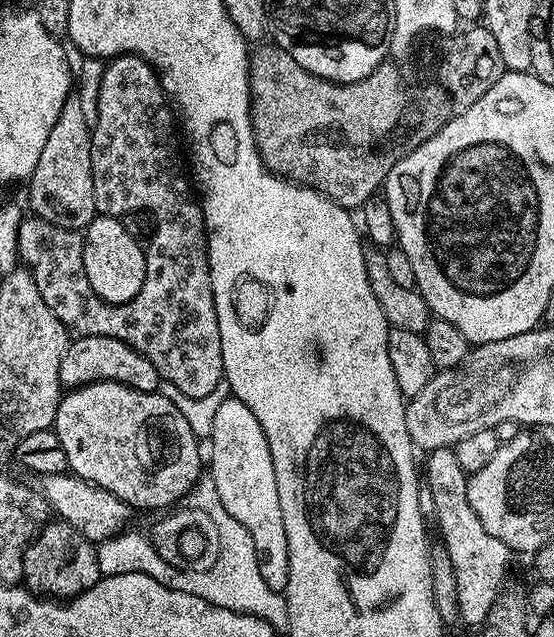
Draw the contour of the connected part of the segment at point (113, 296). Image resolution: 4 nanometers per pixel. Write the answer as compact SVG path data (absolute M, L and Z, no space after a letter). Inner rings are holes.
M98 214L83 231L83 268L87 284L102 300L112 306L123 305L136 296L143 288L146 247L127 228L123 228L120 217L112 214Z

